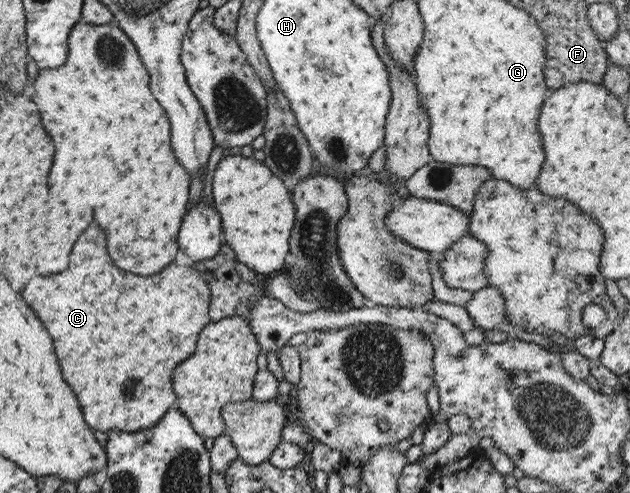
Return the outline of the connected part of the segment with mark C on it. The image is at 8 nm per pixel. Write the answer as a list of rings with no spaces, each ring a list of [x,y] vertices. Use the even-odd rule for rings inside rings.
[[[88,225],[88,229],[74,243],[72,253],[68,257],[68,269],[64,273],[60,273],[60,275],[48,275],[48,277],[32,277],[26,283],[26,287],[22,289],[20,295],[22,295],[24,303],[42,321],[44,329],[48,331],[48,335],[52,339],[52,345],[54,345],[54,355],[56,355],[58,367],[62,369],[60,375],[68,383],[68,387],[72,389],[72,393],[76,395],[76,401],[80,405],[80,411],[86,425],[91,430],[96,429],[96,431],[102,432],[108,432],[110,429],[135,432],[156,425],[156,422],[166,413],[166,410],[173,407],[175,403],[175,396],[171,389],[172,369],[180,361],[184,361],[186,357],[190,357],[194,353],[194,345],[196,345],[198,334],[209,323],[209,316],[207,315],[210,299],[209,289],[204,277],[198,273],[198,270],[192,264],[187,267],[179,267],[170,263],[168,267],[164,267],[164,271],[160,271],[160,273],[156,273],[152,277],[138,277],[138,275],[120,271],[120,269],[112,267],[112,263],[110,263],[110,259],[106,255],[106,249],[104,249],[104,237],[102,237],[100,231],[96,231],[94,225]]]

